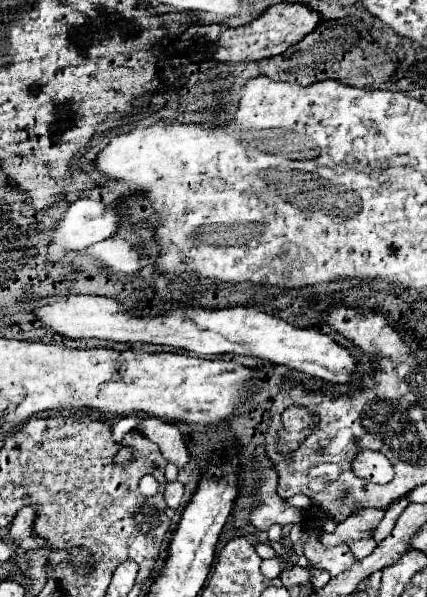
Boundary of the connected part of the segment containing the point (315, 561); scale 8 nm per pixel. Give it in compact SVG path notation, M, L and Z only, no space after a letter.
M306 525L306 531L310 533L310 539L304 545L304 555L314 569L328 571L330 577L338 577L340 573L348 571L352 565L352 553L348 545L338 545L334 549L326 549L318 543L318 533L312 533L312 527Z

